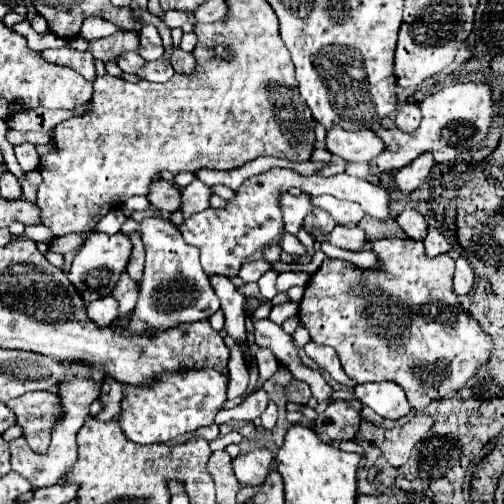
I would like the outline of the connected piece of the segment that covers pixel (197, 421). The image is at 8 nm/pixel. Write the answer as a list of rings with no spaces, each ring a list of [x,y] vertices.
[[[181,367],[159,373],[153,385],[123,385],[121,411],[117,417],[121,431],[137,445],[171,443],[183,433],[197,431],[199,427],[213,423],[213,417],[227,401],[227,385],[229,375],[213,367]]]

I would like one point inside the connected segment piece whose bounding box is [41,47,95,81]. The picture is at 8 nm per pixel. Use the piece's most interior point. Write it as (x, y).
(81, 62)

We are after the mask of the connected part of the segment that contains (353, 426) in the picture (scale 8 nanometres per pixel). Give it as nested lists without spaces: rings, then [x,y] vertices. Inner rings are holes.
[[[337,399],[323,413],[319,413],[313,423],[315,431],[325,441],[331,441],[331,439],[357,439],[361,421],[363,417],[355,407],[351,407],[343,399]]]

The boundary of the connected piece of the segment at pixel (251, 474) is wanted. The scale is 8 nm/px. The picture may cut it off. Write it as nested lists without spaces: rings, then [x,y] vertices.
[[[257,447],[255,451],[239,455],[235,465],[237,481],[241,483],[241,489],[245,487],[259,487],[265,483],[267,473],[273,469],[273,451],[267,447]]]

